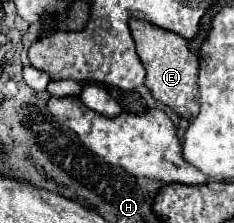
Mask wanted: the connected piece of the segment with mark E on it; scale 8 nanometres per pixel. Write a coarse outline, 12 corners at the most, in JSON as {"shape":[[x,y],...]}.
{"shape":[[131,20],[145,86],[181,118],[199,114],[187,40]]}

